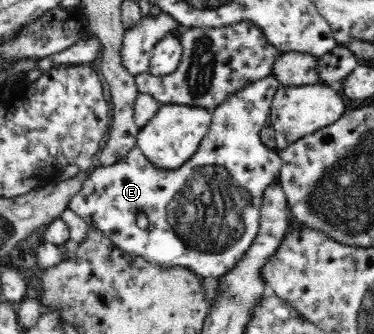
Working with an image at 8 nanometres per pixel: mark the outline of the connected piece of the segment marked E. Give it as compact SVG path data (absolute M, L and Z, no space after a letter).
M270 74L268 77L256 79L256 81L248 81L246 85L242 85L238 91L230 93L220 105L216 105L211 111L211 124L208 133L204 139L200 141L200 145L192 154L188 161L184 162L180 168L177 169L163 169L156 168L156 166L142 153L142 150L136 146L130 149L124 156L124 159L112 163L112 165L100 166L92 171L91 175L87 177L83 188L69 201L68 210L71 214L80 216L85 222L91 223L100 231L105 233L118 249L130 255L138 255L143 257L151 264L160 265L162 267L172 267L174 265L181 265L194 271L200 277L220 277L224 273L228 273L228 269L232 269L236 265L236 261L240 261L247 252L248 247L252 245L256 233L258 233L258 221L260 221L261 205L264 197L264 190L272 184L279 183L280 169L282 169L282 160L278 152L274 152L272 148L268 148L266 144L262 144L260 133L268 126L268 119L270 115L270 105L279 83L276 78Z

